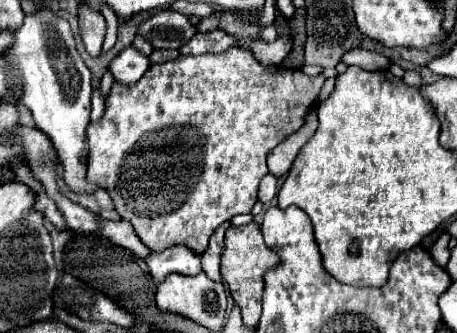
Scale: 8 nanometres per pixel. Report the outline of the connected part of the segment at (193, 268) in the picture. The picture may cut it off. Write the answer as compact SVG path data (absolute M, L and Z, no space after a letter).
M183 245L169 247L161 253L151 253L149 257L145 257L145 263L149 267L149 275L157 283L161 283L171 273L179 273L179 275L201 273L201 257Z

